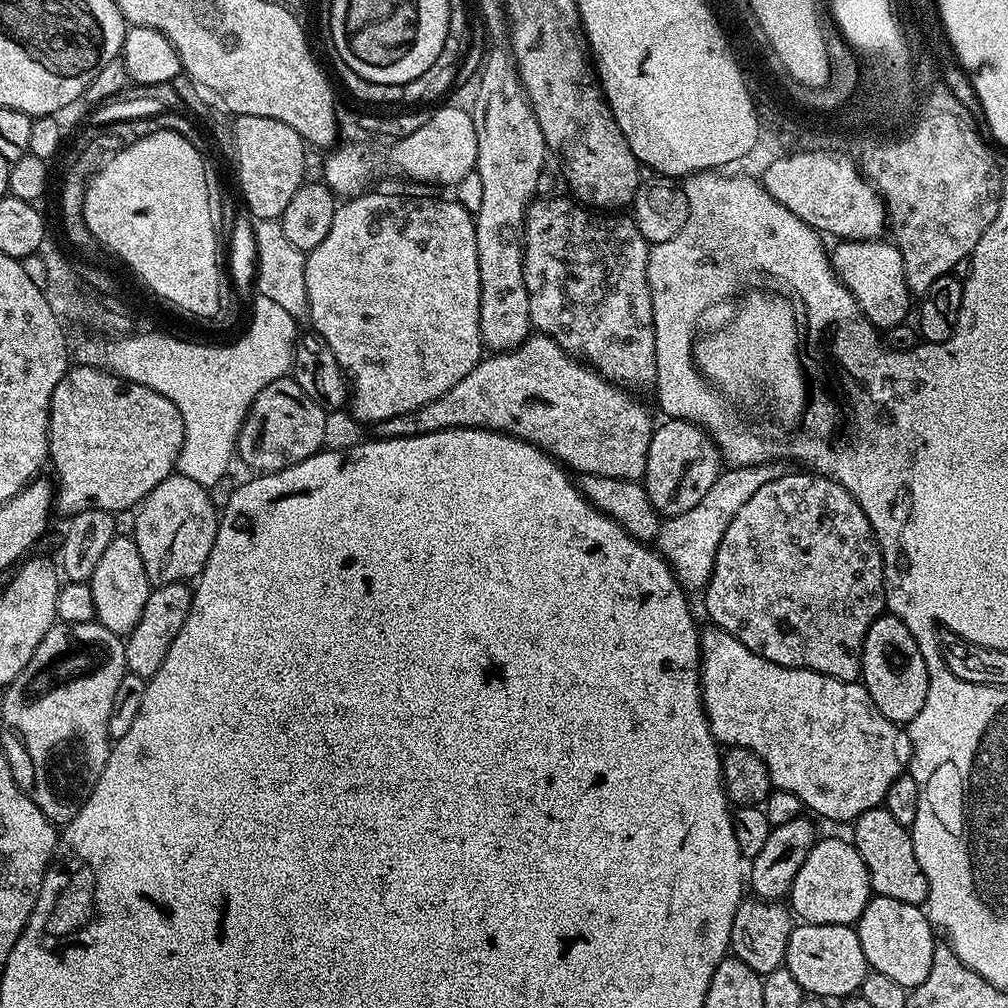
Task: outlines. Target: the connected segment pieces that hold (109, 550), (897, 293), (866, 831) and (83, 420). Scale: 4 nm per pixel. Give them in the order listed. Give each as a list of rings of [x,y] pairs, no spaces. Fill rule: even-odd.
[[[115,536],[106,546],[98,566],[94,566],[91,581],[94,594],[95,623],[106,626],[115,636],[124,638],[138,626],[138,618],[142,618],[142,606],[146,606],[146,598],[152,593],[153,585],[146,578],[146,566],[142,566],[142,554],[138,554],[138,546],[132,536]]]
[[[877,238],[839,241],[837,245],[830,254],[832,268],[840,281],[854,294],[867,320],[882,332],[905,323],[909,319],[912,295],[906,286],[904,263],[895,243]]]
[[[883,806],[866,810],[851,825],[851,843],[855,844],[858,854],[862,854],[862,862],[866,862],[868,877],[875,895],[886,898],[898,898],[898,902],[910,902],[923,905],[928,899],[928,883],[926,874],[922,874],[922,866],[918,866],[918,858],[914,854],[914,842],[909,828],[894,819],[894,814],[887,812]]]
[[[77,363],[75,366],[69,367],[62,382],[58,382],[58,386],[54,386],[50,414],[48,415],[48,460],[50,468],[52,464],[53,474],[51,473],[51,475],[54,477],[55,507],[59,511],[61,508],[66,514],[65,517],[68,518],[77,516],[82,510],[106,510],[115,514],[135,509],[140,501],[147,498],[150,490],[154,490],[154,486],[158,486],[158,482],[162,482],[167,476],[176,472],[176,459],[182,450],[183,441],[182,414],[178,414],[178,406],[174,406],[174,402],[170,402],[170,398],[162,398],[162,394],[158,394],[158,390],[150,390],[150,386],[123,380],[120,376],[116,376],[113,372],[100,366]]]

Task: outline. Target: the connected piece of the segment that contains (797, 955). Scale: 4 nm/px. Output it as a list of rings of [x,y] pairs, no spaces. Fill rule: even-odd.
[[[797,923],[789,936],[784,964],[790,974],[798,978],[798,986],[802,986],[805,993],[840,996],[839,998],[859,993],[862,982],[870,971],[866,954],[862,954],[862,942],[855,927],[846,924]]]

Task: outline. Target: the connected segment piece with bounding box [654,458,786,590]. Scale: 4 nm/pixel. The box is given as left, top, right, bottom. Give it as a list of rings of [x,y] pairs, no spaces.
[[[779,459],[765,461],[764,464],[750,466],[728,466],[721,471],[719,478],[706,490],[702,502],[698,506],[690,506],[686,514],[667,517],[660,525],[660,532],[654,541],[661,556],[676,574],[685,589],[703,589],[708,579],[712,577],[712,567],[718,554],[718,546],[722,542],[722,534],[726,534],[730,522],[734,522],[734,514],[746,506],[746,502],[766,482],[774,482],[774,478],[786,475],[786,468]]]

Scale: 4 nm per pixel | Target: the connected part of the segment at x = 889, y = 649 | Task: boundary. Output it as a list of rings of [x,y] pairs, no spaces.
[[[882,615],[873,622],[870,630],[866,630],[860,674],[864,689],[870,694],[874,706],[878,706],[878,710],[882,710],[882,714],[890,718],[892,724],[907,726],[920,713],[922,706],[926,706],[926,658],[922,658],[922,650],[918,650],[914,634],[906,630],[906,622],[897,616]]]

